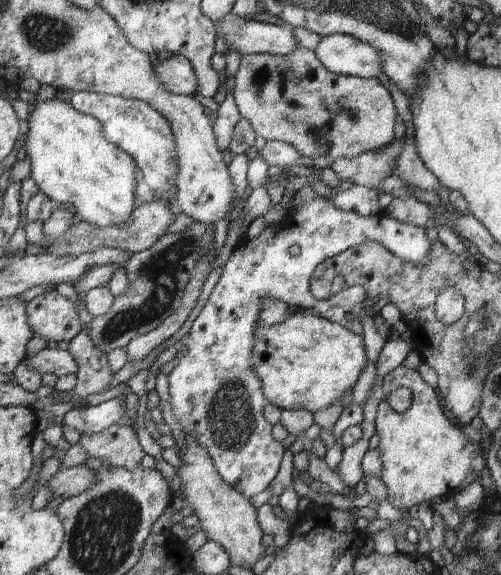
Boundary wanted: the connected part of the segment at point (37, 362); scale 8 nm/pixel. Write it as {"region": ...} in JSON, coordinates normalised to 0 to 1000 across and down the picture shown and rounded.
{"region":[[[90,605],[68,619],[52,616],[48,626],[68,647],[76,647],[82,654],[100,649],[110,656],[122,656],[150,650],[154,645],[154,630],[144,617],[136,610],[120,610],[110,605]]]}

